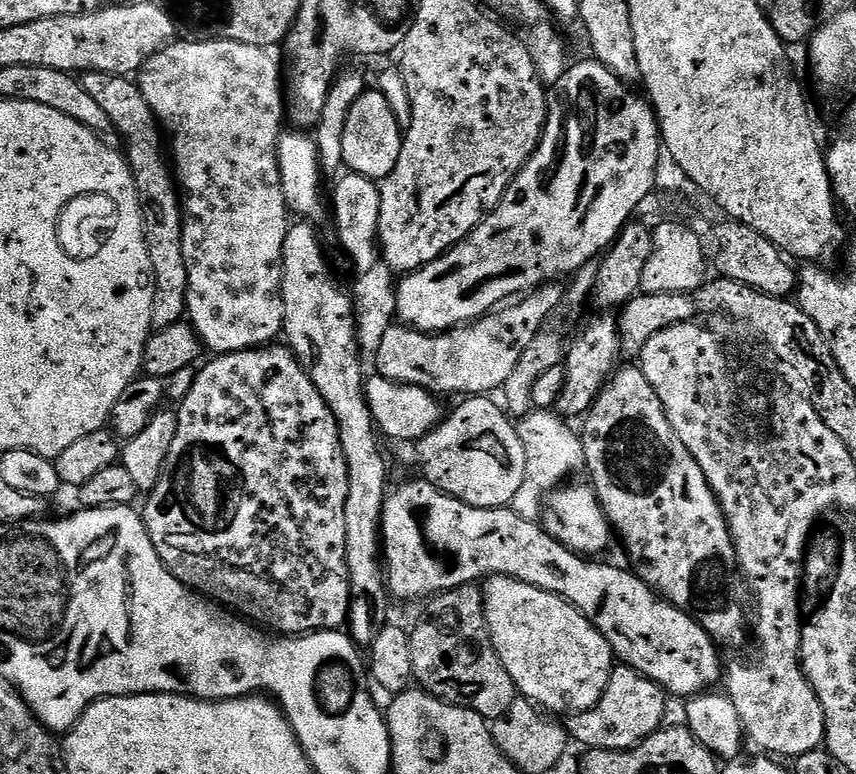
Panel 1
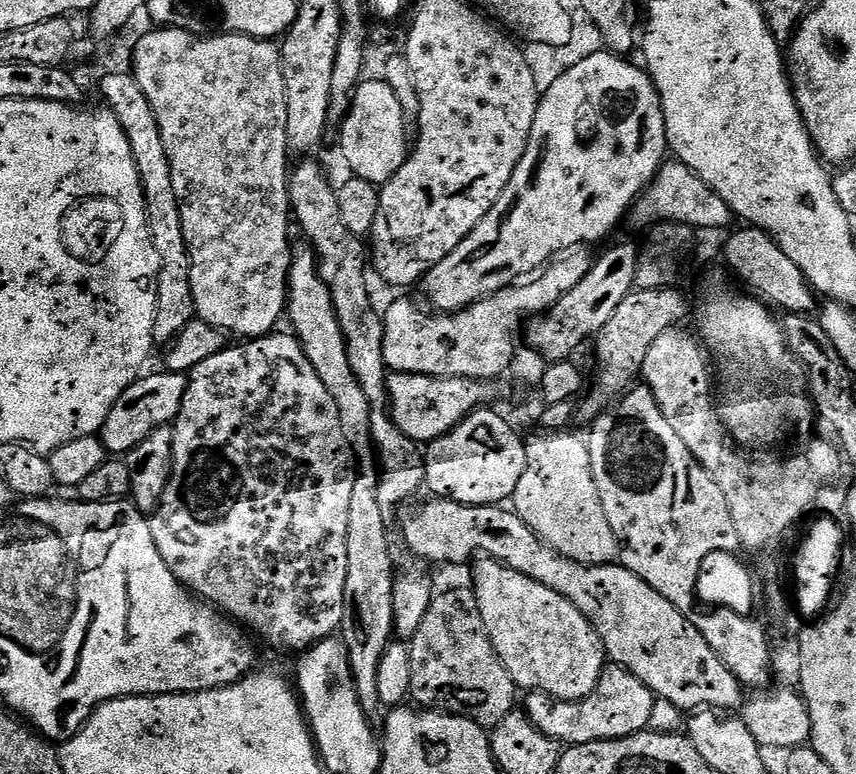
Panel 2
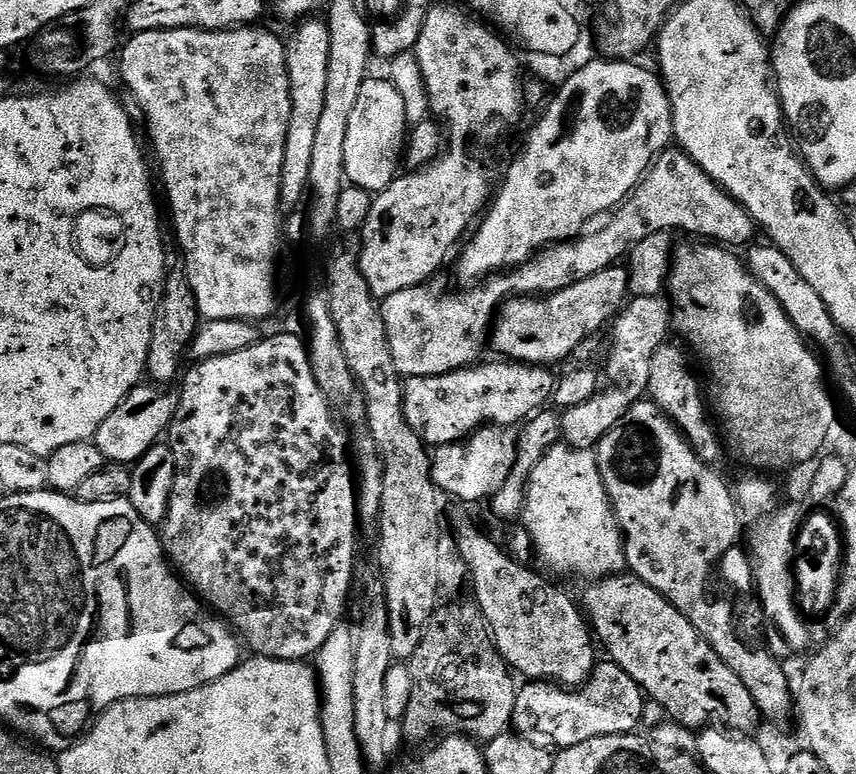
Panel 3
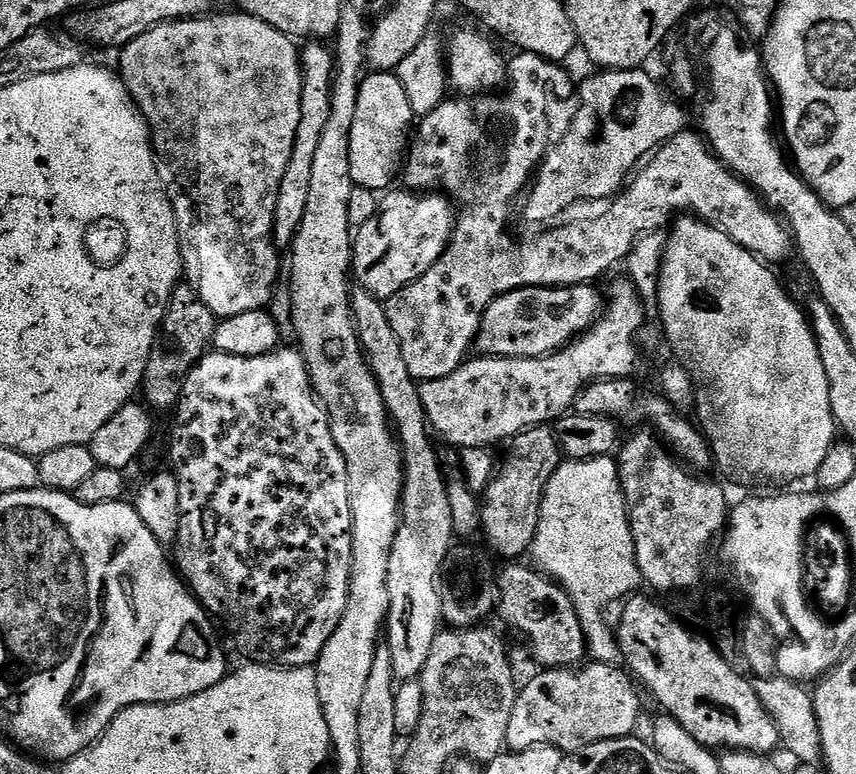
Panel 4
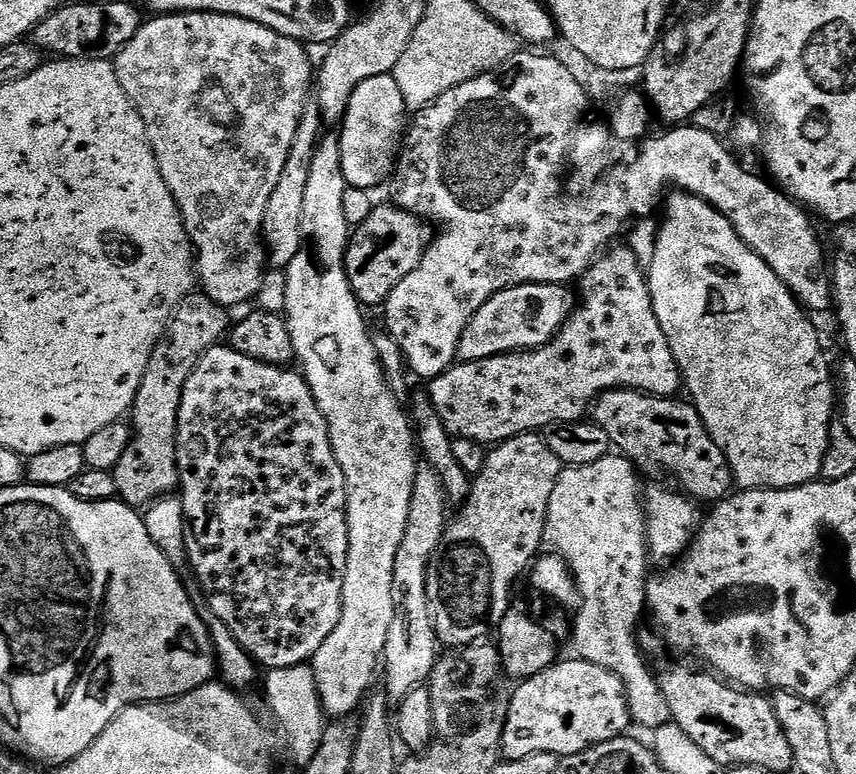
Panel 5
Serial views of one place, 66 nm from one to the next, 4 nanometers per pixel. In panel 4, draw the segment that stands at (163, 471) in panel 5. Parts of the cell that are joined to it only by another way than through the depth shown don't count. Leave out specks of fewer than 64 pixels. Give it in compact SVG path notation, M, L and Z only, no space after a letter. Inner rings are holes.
M178 286L174 290L164 312L164 321L160 323L160 331L150 350L150 358L146 362L142 396L145 396L143 399L149 409L157 408L164 412L167 408L168 411L175 409L179 404L186 378L192 367L209 351L217 323L218 317L208 309L206 302L202 302L202 298L198 298L191 286Z

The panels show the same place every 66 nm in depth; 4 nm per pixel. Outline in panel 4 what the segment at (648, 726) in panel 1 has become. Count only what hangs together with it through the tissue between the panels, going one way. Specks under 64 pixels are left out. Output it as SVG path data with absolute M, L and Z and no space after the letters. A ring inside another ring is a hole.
M588 662L580 667L550 668L537 673L525 688L523 685L519 689L514 702L510 726L506 726L506 745L511 751L549 744L561 753L571 754L594 742L617 740L637 731L640 698L633 677L623 667Z

